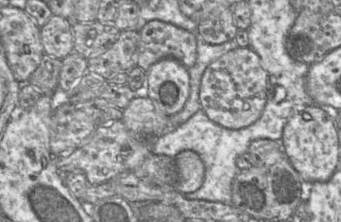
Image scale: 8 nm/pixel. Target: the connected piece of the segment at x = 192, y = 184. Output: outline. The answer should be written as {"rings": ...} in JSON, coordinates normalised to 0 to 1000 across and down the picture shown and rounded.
{"rings":[[[540,676],[513,707],[519,820],[513,851],[534,869],[578,860],[601,802],[601,743],[587,703],[560,676]]]}

